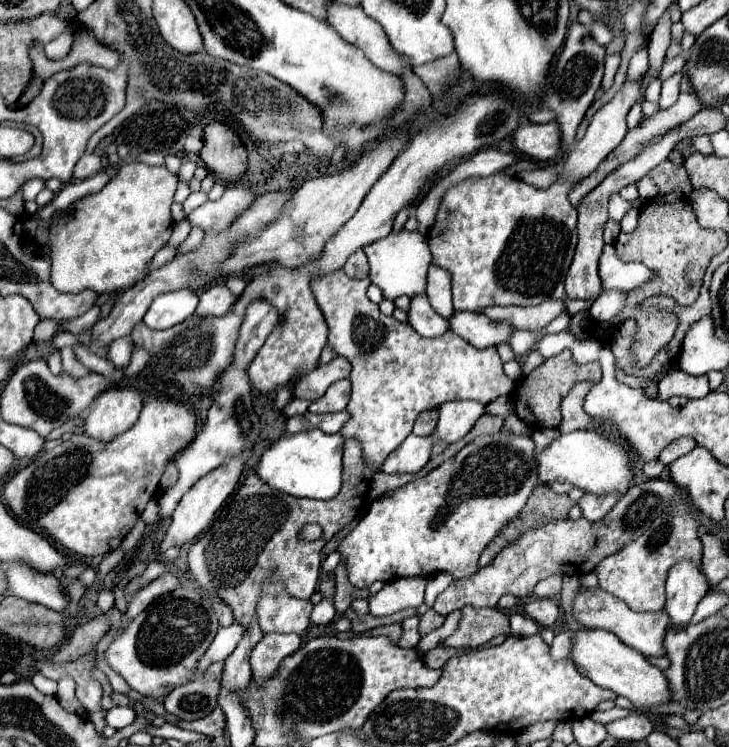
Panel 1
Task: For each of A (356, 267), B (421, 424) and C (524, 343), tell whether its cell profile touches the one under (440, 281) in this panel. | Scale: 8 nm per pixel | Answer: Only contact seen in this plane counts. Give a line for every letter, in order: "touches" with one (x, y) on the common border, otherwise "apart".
A: apart
B: apart
C: apart

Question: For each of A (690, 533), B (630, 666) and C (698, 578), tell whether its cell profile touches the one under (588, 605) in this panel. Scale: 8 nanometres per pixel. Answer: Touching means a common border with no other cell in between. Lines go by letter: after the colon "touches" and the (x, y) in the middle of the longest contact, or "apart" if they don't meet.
A: touches (626, 603)
B: touches (618, 638)
C: touches (667, 616)

